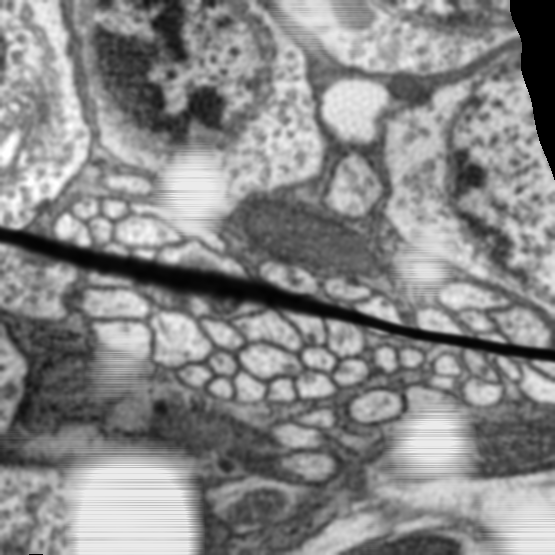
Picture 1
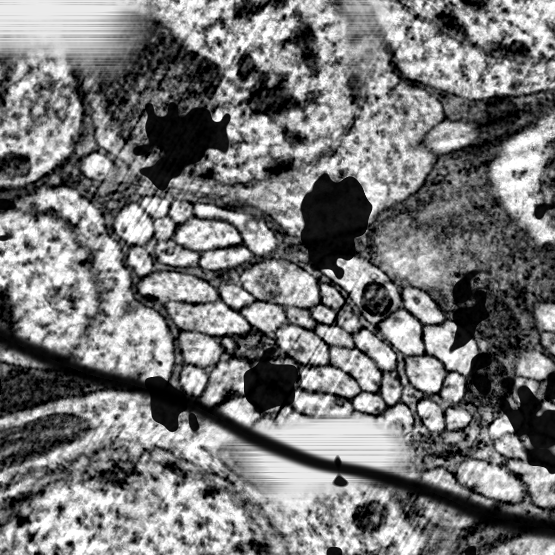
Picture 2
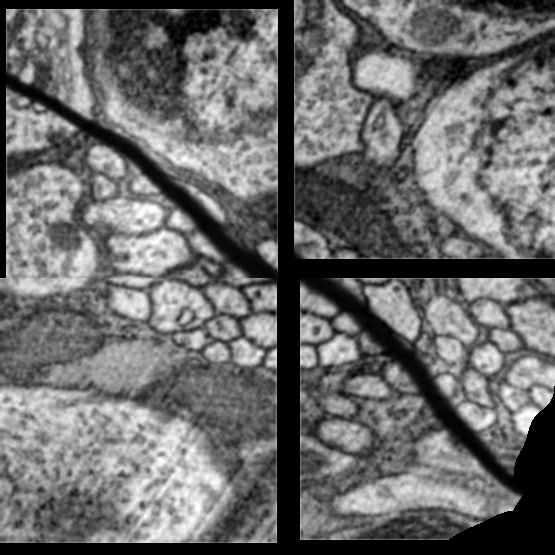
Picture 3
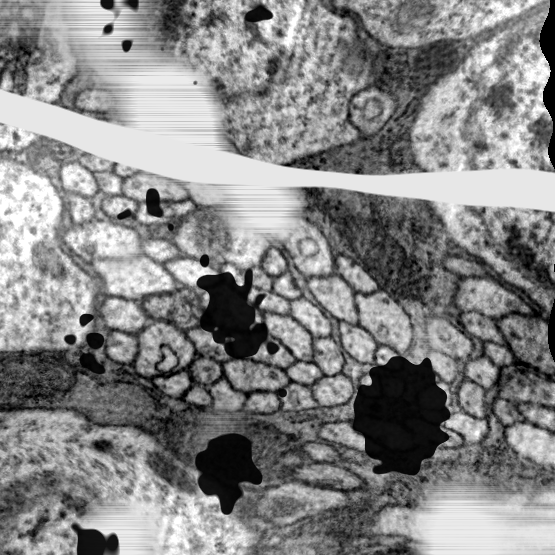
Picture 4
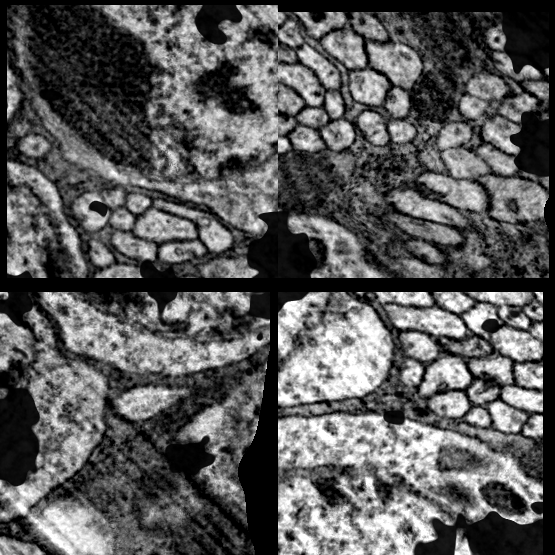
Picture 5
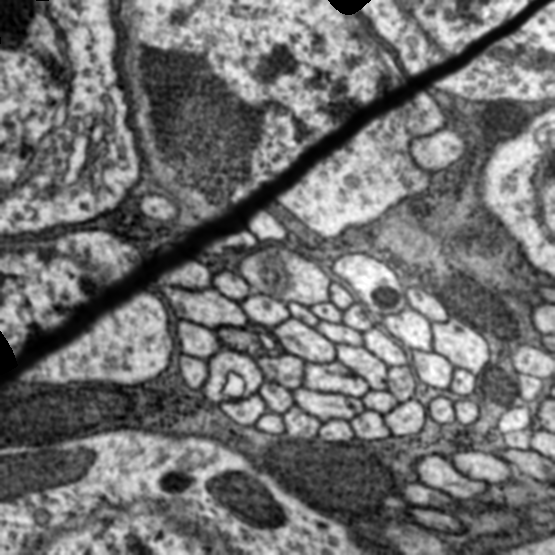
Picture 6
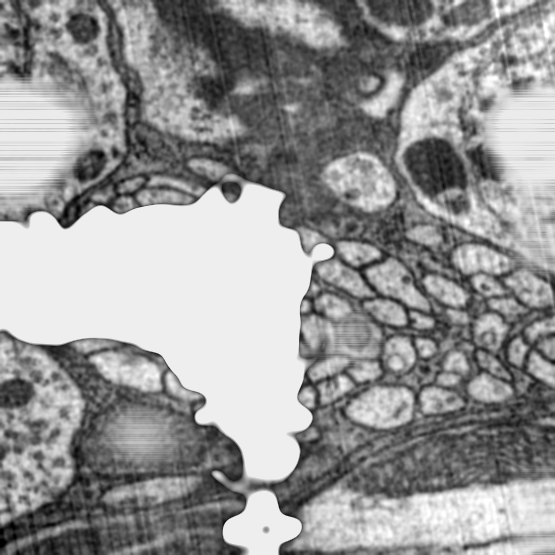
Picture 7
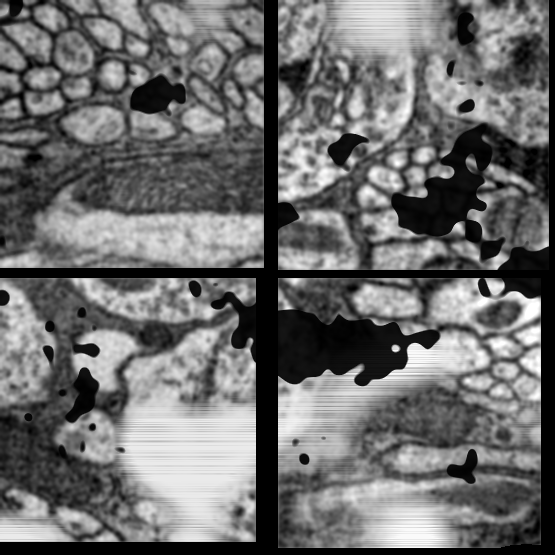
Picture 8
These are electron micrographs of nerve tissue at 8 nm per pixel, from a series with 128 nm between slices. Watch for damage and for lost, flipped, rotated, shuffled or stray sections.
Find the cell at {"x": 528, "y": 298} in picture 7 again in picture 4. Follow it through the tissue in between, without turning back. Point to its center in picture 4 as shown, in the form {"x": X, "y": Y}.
{"x": 536, "y": 343}

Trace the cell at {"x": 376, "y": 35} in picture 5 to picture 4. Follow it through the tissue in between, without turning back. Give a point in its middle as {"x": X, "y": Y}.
{"x": 357, "y": 277}

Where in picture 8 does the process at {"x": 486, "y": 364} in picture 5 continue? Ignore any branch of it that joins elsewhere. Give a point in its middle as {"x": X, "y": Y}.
{"x": 502, "y": 347}

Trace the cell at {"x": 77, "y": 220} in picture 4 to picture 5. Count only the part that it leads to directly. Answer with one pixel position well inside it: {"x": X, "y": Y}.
{"x": 100, "y": 256}

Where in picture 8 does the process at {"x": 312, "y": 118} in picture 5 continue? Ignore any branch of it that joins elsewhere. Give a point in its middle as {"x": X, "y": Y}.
{"x": 44, "y": 77}

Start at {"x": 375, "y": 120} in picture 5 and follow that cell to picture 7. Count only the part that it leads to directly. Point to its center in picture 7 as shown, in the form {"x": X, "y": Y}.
{"x": 402, "y": 345}

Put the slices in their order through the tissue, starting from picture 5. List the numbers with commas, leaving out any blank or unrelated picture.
5, 2, 6, 4, 3, 1, 8, 7

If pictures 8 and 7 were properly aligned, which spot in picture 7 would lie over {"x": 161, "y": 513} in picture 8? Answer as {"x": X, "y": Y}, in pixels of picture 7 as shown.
{"x": 451, "y": 239}

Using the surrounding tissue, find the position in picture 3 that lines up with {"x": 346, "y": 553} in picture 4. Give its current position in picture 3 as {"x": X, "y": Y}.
{"x": 383, "y": 524}

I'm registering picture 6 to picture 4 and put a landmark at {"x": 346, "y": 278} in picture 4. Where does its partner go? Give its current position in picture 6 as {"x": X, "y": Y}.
{"x": 411, "y": 302}

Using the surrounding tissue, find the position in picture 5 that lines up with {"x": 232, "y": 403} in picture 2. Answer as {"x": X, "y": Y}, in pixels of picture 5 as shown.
{"x": 444, "y": 395}

